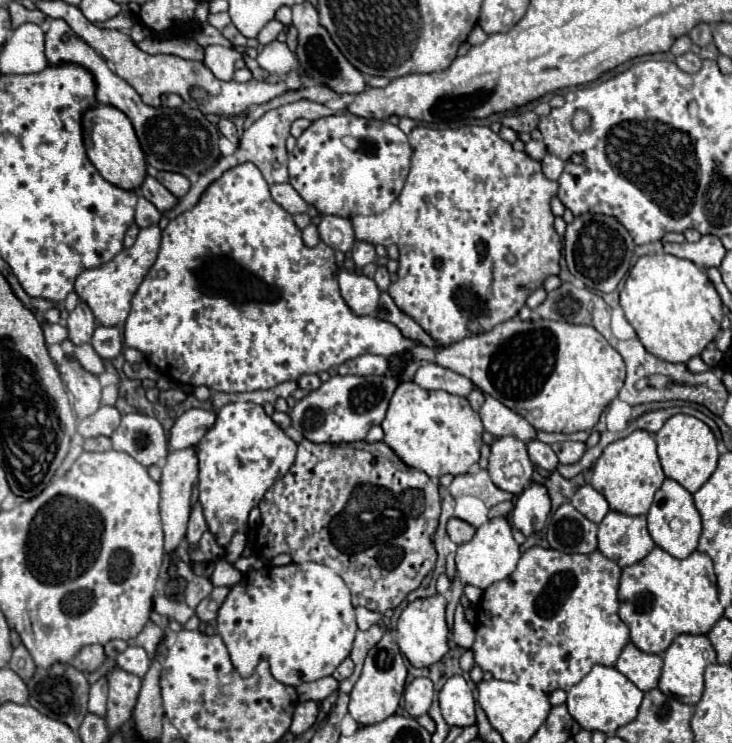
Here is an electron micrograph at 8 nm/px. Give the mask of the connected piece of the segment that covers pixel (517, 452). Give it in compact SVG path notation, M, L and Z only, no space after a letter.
M502 436L494 440L488 474L498 488L510 494L520 494L530 484L532 472L534 466L528 460L526 444L522 440L516 436Z

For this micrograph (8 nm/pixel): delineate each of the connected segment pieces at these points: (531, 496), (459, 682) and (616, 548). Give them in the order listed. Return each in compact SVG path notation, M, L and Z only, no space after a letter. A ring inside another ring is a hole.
M530 484L516 500L512 510L514 528L518 528L524 536L536 534L544 528L546 518L550 514L550 498L544 486Z
M452 676L446 680L438 694L442 718L448 726L474 726L476 724L476 704L468 682L462 676Z
M608 512L598 524L598 550L620 568L640 562L654 546L644 516Z

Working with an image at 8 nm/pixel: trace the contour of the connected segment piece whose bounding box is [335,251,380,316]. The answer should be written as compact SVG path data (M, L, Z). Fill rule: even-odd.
M335 252L336 263L338 265L338 284L340 284L340 294L344 302L350 306L350 310L358 316L374 314L378 310L378 296L380 290L372 278L366 276L356 276L354 272L348 272L343 267L345 254Z

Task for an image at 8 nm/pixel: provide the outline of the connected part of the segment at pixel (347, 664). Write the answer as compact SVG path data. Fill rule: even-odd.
M346 658L336 670L334 670L334 678L338 680L338 682L342 682L342 680L346 680L350 674L352 674L352 670L354 670L354 664L352 664L352 660L350 658Z

